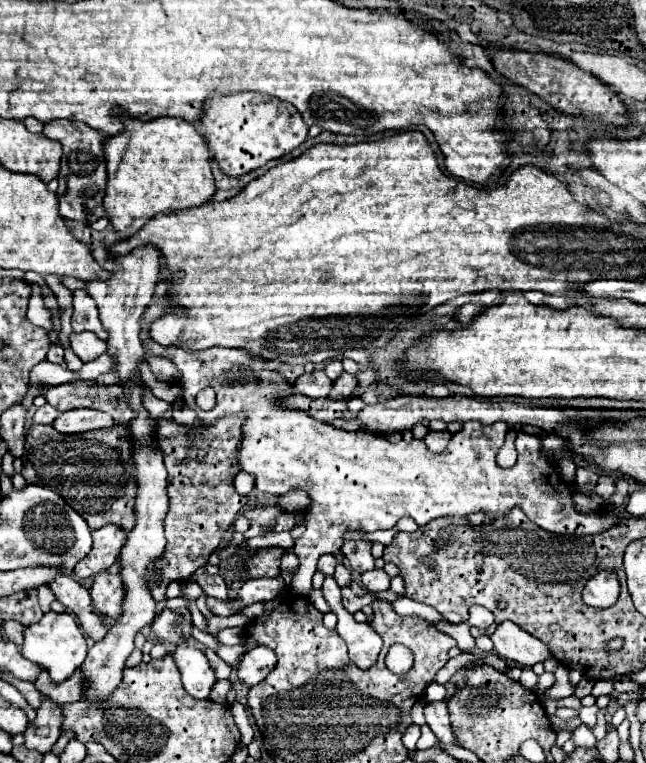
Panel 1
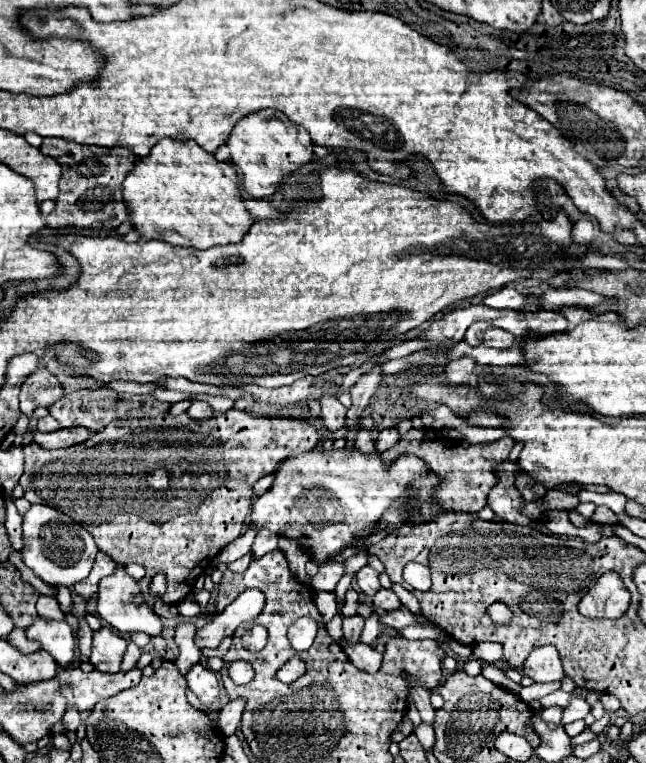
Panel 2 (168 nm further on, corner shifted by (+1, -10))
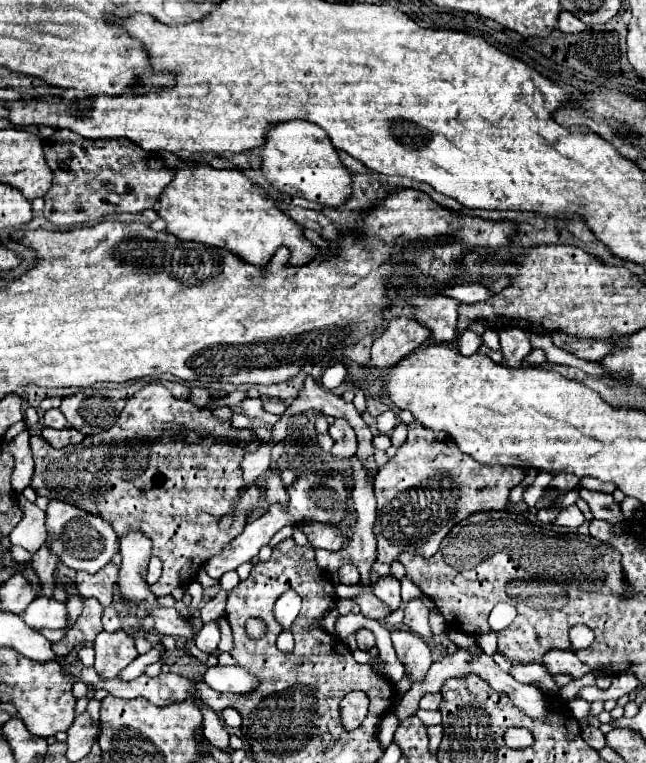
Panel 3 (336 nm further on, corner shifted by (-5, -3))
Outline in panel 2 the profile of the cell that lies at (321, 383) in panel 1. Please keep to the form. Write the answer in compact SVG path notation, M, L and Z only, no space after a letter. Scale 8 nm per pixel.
M323 394L319 398L319 404L321 404L321 414L323 414L323 422L325 422L325 428L335 432L339 428L345 426L345 416L347 416L347 410L345 406L331 394Z

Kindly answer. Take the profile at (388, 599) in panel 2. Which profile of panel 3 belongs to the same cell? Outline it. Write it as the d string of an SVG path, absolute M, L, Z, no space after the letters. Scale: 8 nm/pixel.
M409 599L409 601L403 601L403 613L405 613L405 619L403 623L419 633L421 637L429 637L431 635L431 629L429 629L429 609L425 607L425 603L421 599Z

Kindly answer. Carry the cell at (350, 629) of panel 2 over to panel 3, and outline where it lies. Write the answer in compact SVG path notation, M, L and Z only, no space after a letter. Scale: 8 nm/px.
M359 629L355 633L355 637L357 637L357 647L359 649L369 649L369 647L375 645L375 637L373 637L373 633L369 629Z

